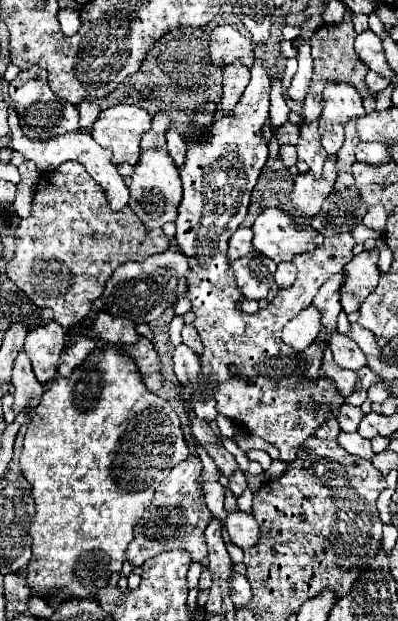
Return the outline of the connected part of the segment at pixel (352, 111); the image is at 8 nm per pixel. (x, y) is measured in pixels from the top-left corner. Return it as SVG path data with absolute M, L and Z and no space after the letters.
M328 85L326 97L324 97L324 111L320 117L320 137L322 147L334 155L342 147L342 129L344 125L354 119L366 115L366 109L362 107L360 95L350 85Z

